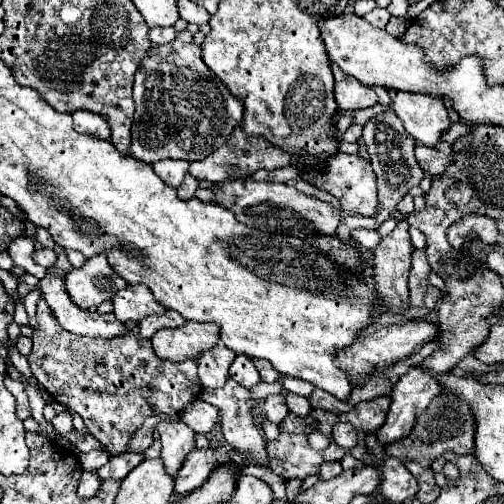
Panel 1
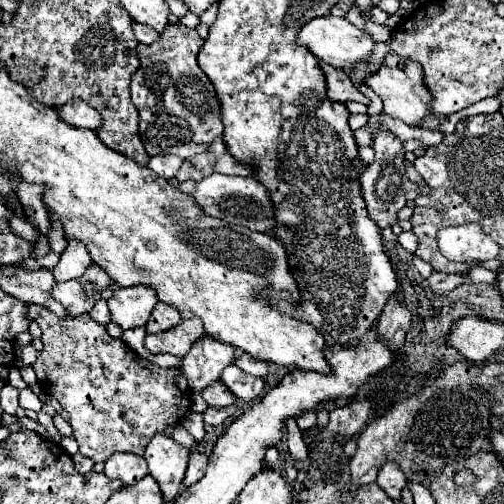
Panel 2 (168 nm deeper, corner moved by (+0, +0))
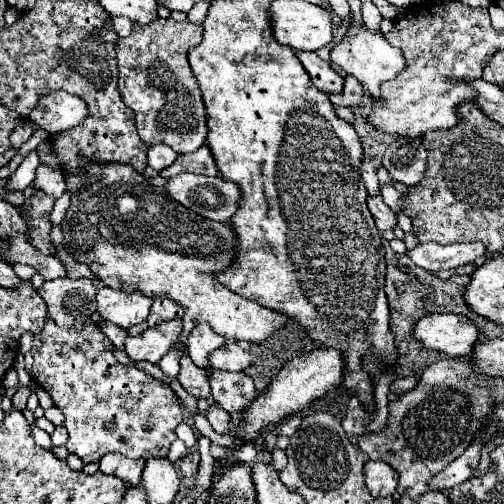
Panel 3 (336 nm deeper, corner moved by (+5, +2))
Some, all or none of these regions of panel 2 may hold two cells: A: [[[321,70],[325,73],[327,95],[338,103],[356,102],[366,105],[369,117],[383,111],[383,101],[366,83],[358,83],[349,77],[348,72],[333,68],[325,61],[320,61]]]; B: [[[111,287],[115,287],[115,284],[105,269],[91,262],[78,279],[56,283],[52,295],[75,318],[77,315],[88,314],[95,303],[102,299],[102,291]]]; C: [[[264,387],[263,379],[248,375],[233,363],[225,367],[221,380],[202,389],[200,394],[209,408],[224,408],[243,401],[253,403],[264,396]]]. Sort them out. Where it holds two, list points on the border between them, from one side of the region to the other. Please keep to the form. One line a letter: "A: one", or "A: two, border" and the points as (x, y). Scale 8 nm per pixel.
A: two, border (352, 79), (350, 81), (370, 101), (368, 105)
B: one
C: two, border (221, 379), (230, 390), (238, 401)

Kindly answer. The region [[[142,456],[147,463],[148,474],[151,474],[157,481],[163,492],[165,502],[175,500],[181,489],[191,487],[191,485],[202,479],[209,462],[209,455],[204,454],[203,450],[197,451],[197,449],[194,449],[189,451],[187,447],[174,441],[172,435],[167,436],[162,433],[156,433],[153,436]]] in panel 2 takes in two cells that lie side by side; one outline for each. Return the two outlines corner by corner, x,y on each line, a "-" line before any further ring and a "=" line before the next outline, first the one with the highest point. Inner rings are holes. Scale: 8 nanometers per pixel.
156,433
147,445
142,456
147,463
148,474
157,481
165,502
175,500
183,489
189,455
189,449
174,441
172,435
=
191,450
189,455
189,462
182,481
183,488
191,487
197,483
205,475
209,462
209,455
204,454
203,450

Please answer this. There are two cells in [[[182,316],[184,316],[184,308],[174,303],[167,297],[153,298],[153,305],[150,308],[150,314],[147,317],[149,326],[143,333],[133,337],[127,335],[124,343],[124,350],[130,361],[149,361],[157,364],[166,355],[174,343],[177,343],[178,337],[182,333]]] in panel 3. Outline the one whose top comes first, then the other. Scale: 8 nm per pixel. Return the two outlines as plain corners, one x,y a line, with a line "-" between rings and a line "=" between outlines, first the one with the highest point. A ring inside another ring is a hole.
156,297
153,298
153,305
147,317
147,324
149,327
155,327
159,323
170,319
181,319
182,316
184,316
184,308
180,305
167,299
167,297
=
170,319
149,327
140,335
127,335
124,350
130,361
149,361
157,364
182,333
182,320

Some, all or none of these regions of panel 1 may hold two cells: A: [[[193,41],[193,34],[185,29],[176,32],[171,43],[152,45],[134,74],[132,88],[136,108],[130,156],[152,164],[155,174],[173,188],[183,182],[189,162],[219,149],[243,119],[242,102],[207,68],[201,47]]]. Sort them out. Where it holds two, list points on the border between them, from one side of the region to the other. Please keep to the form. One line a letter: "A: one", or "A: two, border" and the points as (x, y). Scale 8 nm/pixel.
A: two, border (188, 162), (183, 159), (165, 158), (151, 163)

